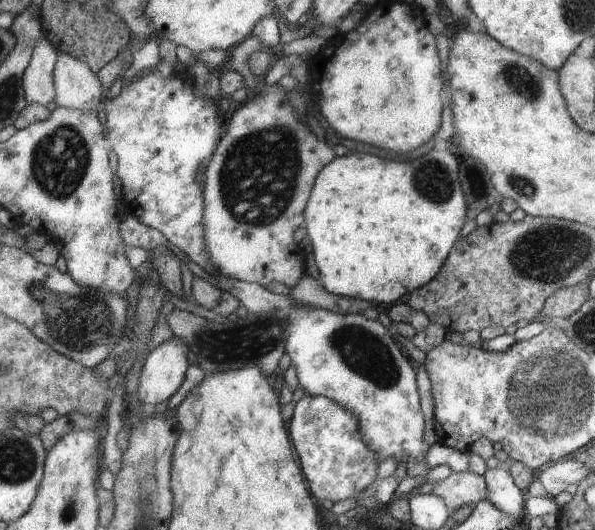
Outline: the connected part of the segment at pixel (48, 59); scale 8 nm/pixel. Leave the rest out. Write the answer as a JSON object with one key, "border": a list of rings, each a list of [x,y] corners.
{"border":[[[45,37],[35,43],[22,78],[22,87],[28,103],[47,106],[55,100],[53,75],[58,57],[58,51]]]}

